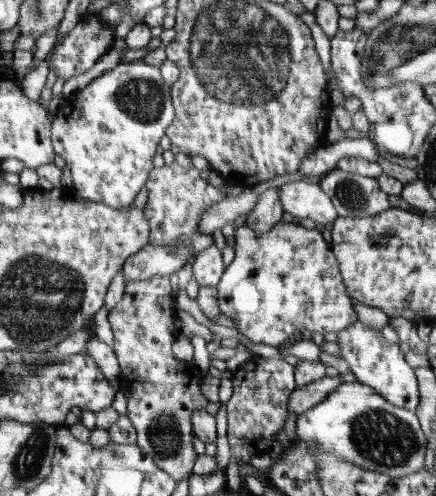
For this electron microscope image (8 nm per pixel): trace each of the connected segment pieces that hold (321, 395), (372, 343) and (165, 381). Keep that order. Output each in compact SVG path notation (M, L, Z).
M342 374L332 378L326 376L324 379L314 381L306 386L297 387L291 392L287 400L288 413L298 416L312 408L316 403L324 400L327 394L338 388L344 382Z
M360 319L338 333L342 358L348 362L352 374L360 384L375 388L390 404L414 411L419 405L419 384L414 368L406 363L399 344L391 344L382 331L368 327Z
M156 275L149 279L128 281L123 297L110 309L108 320L114 334L114 352L120 368L119 390L127 400L127 414L130 424L136 429L136 444L157 462L158 468L164 470L174 480L193 478L193 466L197 462L194 447L193 414L194 409L204 409L206 400L200 394L198 370L186 366L178 360L172 351L178 328L172 318L172 286L169 275Z

